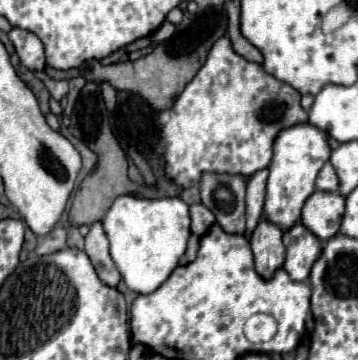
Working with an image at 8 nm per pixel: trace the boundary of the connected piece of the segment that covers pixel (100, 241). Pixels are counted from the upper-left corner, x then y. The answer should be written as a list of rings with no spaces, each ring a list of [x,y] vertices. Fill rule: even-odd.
[[[96,222],[96,224],[90,226],[90,232],[88,232],[88,236],[86,236],[84,252],[86,252],[88,258],[92,260],[98,278],[100,278],[106,286],[116,288],[118,282],[120,282],[120,272],[116,270],[116,266],[114,266],[114,262],[112,262],[112,258],[110,258],[108,238],[106,238],[100,222]]]

